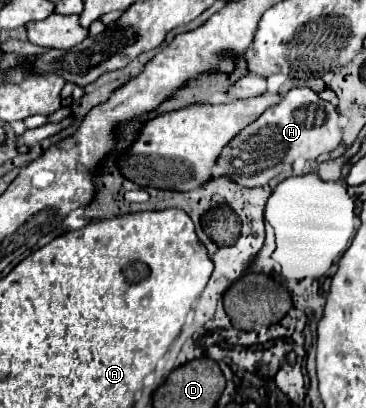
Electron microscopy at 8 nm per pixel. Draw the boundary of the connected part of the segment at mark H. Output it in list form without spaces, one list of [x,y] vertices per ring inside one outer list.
[[[291,88],[281,98],[279,104],[275,104],[273,108],[267,108],[267,112],[259,116],[259,120],[251,122],[247,128],[243,128],[243,132],[239,132],[239,136],[235,136],[235,140],[231,140],[231,144],[227,144],[227,148],[219,154],[217,172],[223,170],[223,174],[231,178],[233,182],[237,182],[239,186],[251,186],[251,188],[265,186],[271,178],[275,178],[283,170],[289,170],[297,158],[317,160],[321,154],[333,152],[341,144],[341,128],[337,126],[337,120],[339,120],[337,108],[321,100],[317,92],[313,92],[311,88]]]

